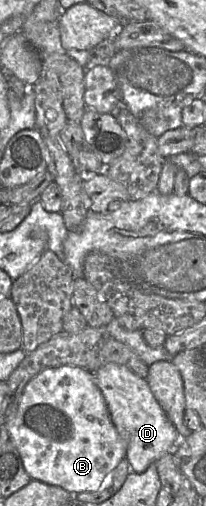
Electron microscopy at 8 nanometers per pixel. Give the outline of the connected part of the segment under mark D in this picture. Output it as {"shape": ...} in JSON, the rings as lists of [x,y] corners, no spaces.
{"shape":[[[112,362],[95,371],[93,378],[105,399],[111,420],[125,444],[125,459],[129,463],[130,472],[143,473],[166,453],[174,456],[181,438],[154,398],[145,379],[126,366]]]}

